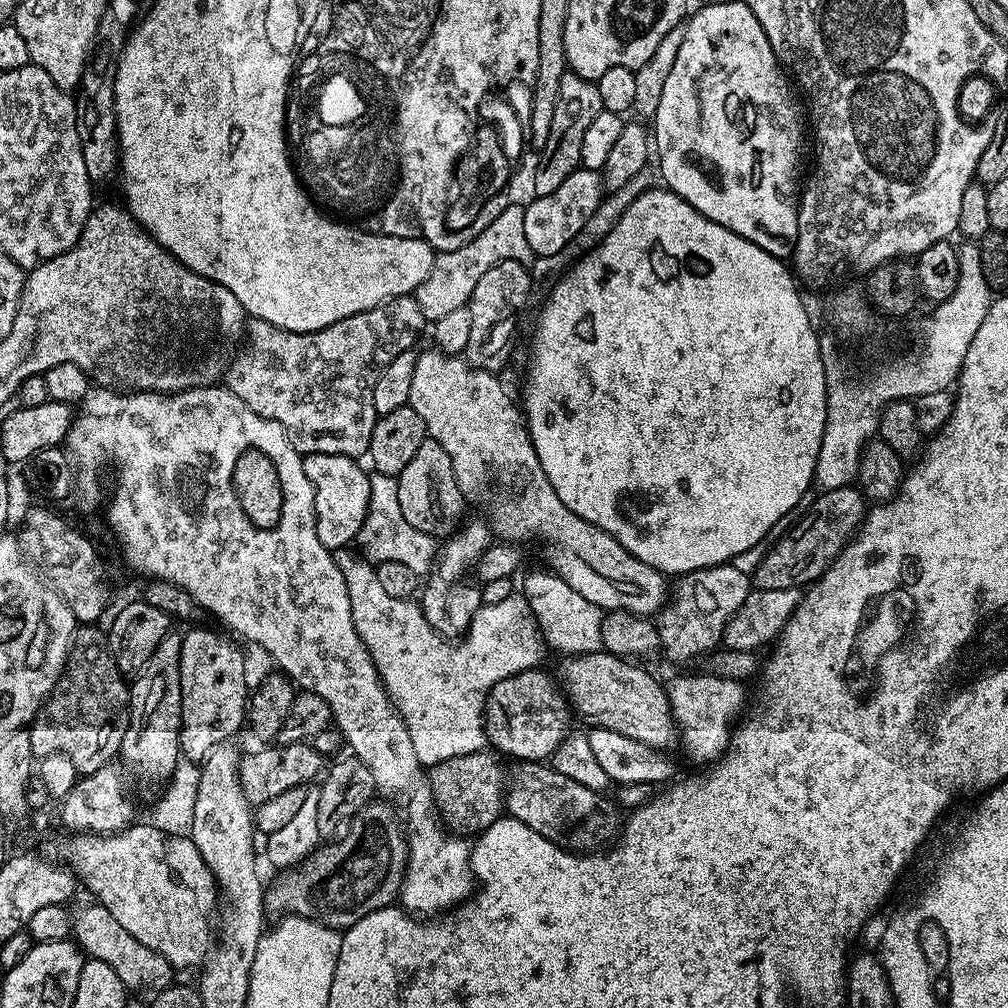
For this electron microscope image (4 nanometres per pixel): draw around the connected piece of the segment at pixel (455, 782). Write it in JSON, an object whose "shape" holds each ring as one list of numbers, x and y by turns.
{"shape":[[481,750,450,758,435,765,430,772,432,795,442,809,442,816,449,825,457,824,465,833,479,834,501,819,506,808,506,786,501,757,492,750]]}

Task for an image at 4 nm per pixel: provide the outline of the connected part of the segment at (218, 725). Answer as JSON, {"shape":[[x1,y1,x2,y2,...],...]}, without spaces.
{"shape":[[192,628,183,633,180,651,182,718,179,751,195,762,203,761,214,745,227,741,231,737,228,735,246,720,250,683,244,677,244,656,235,644,237,641,231,635,220,632,212,628]]}

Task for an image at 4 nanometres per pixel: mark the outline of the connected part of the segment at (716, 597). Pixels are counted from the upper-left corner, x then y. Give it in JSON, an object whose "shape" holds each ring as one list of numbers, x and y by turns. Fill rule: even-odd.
{"shape":[[729,562,714,568,699,568,697,572,689,572,681,579,684,581,677,592,675,589,674,601,658,618,663,659,668,659,672,664,688,664,721,647,728,623,742,602,746,602,750,591,749,573,747,576,736,566]]}

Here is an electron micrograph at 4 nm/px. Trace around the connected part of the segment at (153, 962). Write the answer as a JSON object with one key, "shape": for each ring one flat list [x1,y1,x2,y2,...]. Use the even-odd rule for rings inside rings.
{"shape":[[92,902,89,908,82,909,80,916,78,912,74,920,74,940,91,959,106,962,106,966,114,969,126,986,132,984,160,986,167,981,164,979,167,978,168,972,170,973,170,965,164,957,144,946,142,942,138,942,138,938,126,934,126,930,118,926,114,914,110,914,110,910,106,910,99,902]]}

